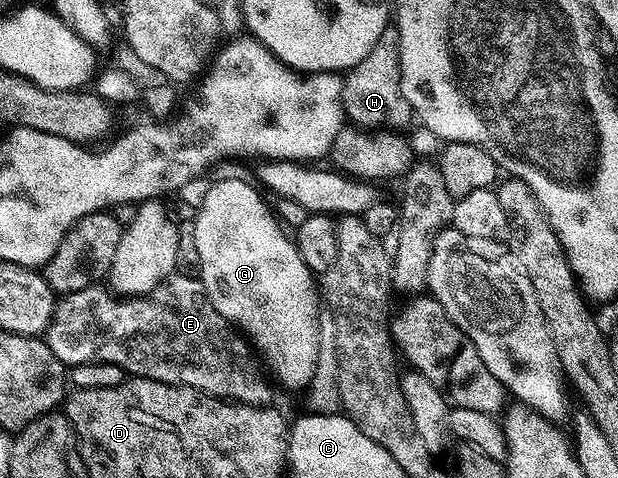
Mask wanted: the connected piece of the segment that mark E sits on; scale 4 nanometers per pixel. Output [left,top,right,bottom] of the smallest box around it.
[45,274,272,407]

